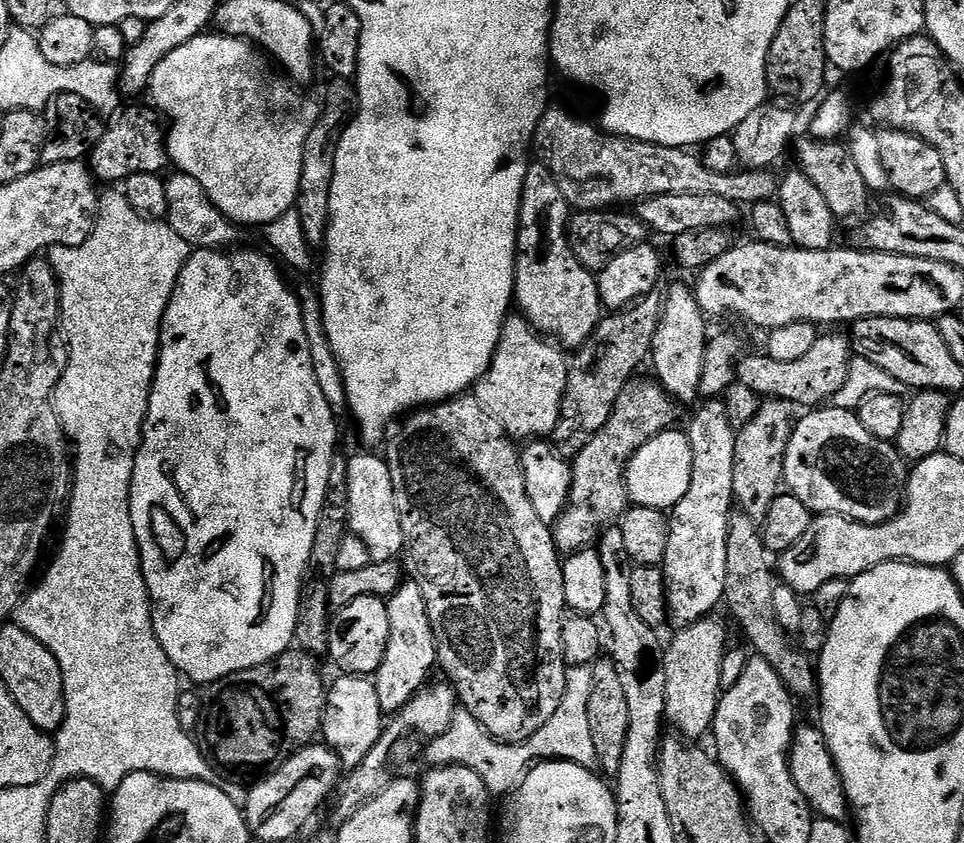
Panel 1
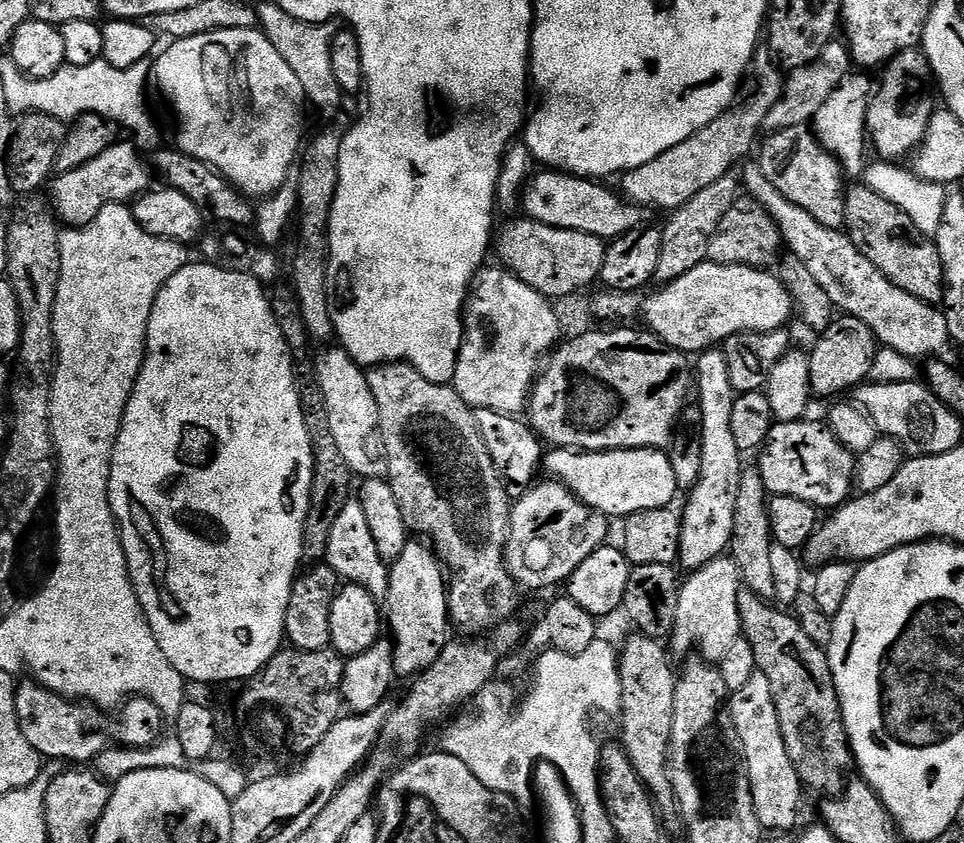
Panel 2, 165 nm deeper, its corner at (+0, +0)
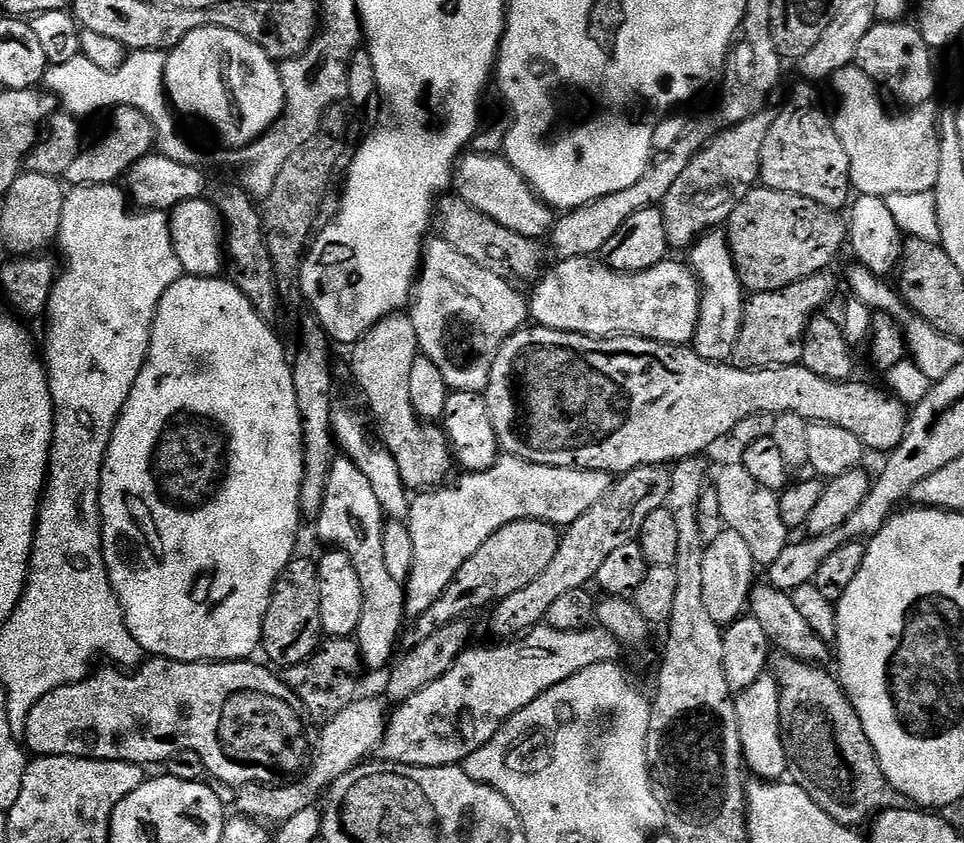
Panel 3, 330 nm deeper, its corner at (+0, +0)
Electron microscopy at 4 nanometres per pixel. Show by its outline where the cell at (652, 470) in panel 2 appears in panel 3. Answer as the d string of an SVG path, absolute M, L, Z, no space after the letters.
M501 455L494 466L485 472L474 472L461 475L461 480L453 479L443 486L421 491L411 497L408 506L406 523L410 530L410 538L414 542L414 566L408 575L408 583L404 594L404 610L409 617L415 618L426 614L440 595L450 586L454 574L462 570L462 566L498 530L519 520L540 520L553 526L572 524L594 502L598 502L611 490L613 477L606 472L585 472L583 468L555 468L545 464L535 464L517 456Z

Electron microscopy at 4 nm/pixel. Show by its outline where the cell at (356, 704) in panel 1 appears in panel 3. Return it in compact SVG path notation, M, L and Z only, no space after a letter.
M337 458L330 466L326 502L322 502L322 514L314 521L314 528L328 546L345 552L350 562L354 562L354 571L362 585L362 622L358 622L354 639L360 648L365 669L387 669L393 663L392 654L396 644L398 648L401 643L406 621L405 585L394 582L394 577L386 567L386 557L382 554L385 523L384 511L382 506L378 506L378 498L366 474L362 474L362 470L358 470L352 460Z

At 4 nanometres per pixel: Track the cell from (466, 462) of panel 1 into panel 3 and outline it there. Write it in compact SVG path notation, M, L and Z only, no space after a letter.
M393 314L382 318L361 340L351 345L350 352L352 376L372 407L372 416L380 427L379 439L396 458L404 485L409 490L431 490L443 485L449 479L448 471L454 468L448 436L443 427L421 420L410 402L410 374L418 355L411 315Z

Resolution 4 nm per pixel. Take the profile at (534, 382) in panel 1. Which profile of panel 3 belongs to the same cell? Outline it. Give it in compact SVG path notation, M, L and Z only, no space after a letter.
M432 238L425 243L422 249L422 263L418 273L418 279L415 281L410 297L410 315L414 322L414 334L416 335L416 343L419 351L428 357L430 362L434 362L434 366L438 366L438 370L442 370L442 378L448 384L449 389L453 392L474 392L483 393L490 382L490 370L494 358L498 354L498 350L502 346L502 342L506 342L506 338L510 338L515 332L525 327L530 320L530 304L524 296L515 288L517 285L511 279L494 274L490 270L482 270L482 266L478 266L474 262L470 262L470 258L466 258L466 254L458 254L446 241L439 238Z

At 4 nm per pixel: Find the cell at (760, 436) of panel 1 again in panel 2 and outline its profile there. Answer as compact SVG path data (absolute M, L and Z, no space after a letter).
M745 471L740 477L738 502L734 506L734 530L730 545L730 555L738 566L743 585L767 601L771 601L776 595L774 573L770 562L770 550L774 541L770 530L770 518L768 517L769 499L770 494L764 489L759 471Z

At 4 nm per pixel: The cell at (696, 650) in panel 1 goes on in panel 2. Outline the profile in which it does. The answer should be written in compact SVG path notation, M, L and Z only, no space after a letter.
M723 554L716 556L710 562L706 562L701 568L691 573L689 580L685 579L680 586L680 601L678 602L678 614L676 626L672 629L670 644L673 649L684 652L687 648L696 648L701 657L709 662L719 662L722 654L734 646L736 640L741 639L740 615L738 614L738 594L742 590L740 571L731 555Z

